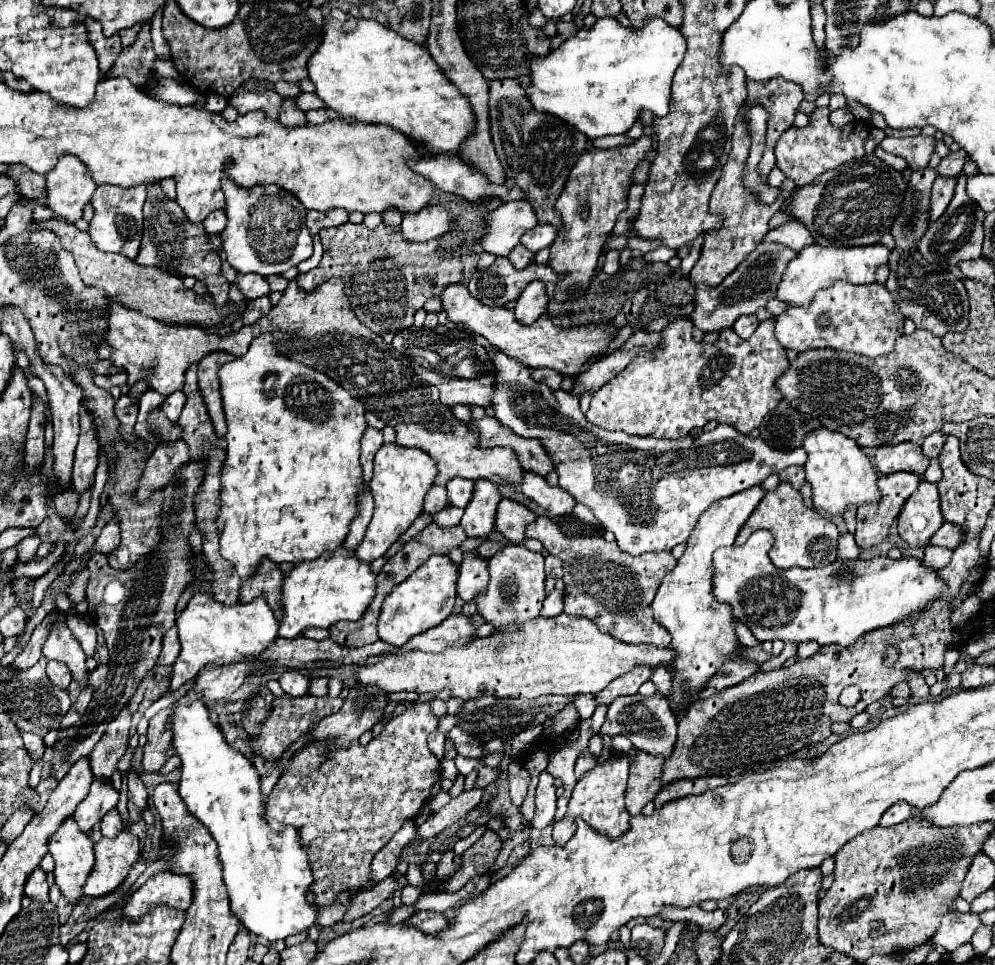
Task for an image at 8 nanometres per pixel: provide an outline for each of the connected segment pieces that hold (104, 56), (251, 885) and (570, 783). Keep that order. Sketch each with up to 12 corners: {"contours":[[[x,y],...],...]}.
{"contours":[[[88,17],[90,43],[106,75],[122,51],[118,35],[106,37],[102,25]],[[204,701],[176,705],[180,797],[218,843],[230,911],[268,941],[318,907],[296,829]],[[590,719],[580,721],[580,737],[558,749],[548,773],[562,779],[556,821],[564,817],[578,781],[574,761],[588,747]]]}

